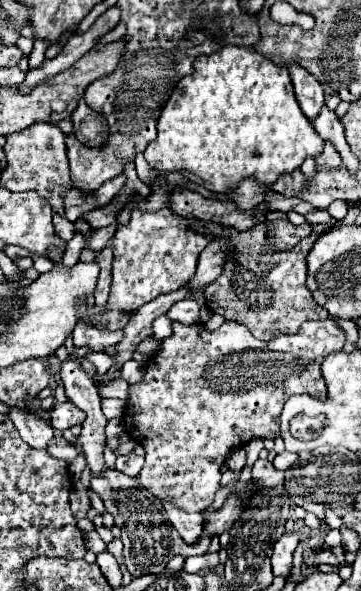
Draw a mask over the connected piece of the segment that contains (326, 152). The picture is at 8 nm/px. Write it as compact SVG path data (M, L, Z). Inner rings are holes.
M325 142L325 148L323 148L321 156L317 156L317 168L321 168L321 166L337 168L339 164L341 164L341 156L337 156L337 150L333 148L333 144Z

